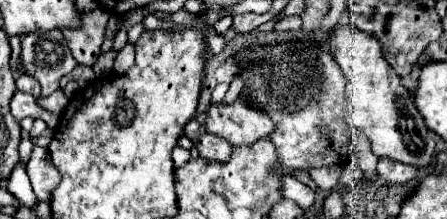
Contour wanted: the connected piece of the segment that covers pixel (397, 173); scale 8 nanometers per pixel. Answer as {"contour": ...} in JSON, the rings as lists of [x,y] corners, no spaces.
{"contour":[[[381,158],[377,164],[377,174],[381,182],[405,184],[417,176],[417,168],[405,166],[405,162],[389,162],[389,158]]]}

